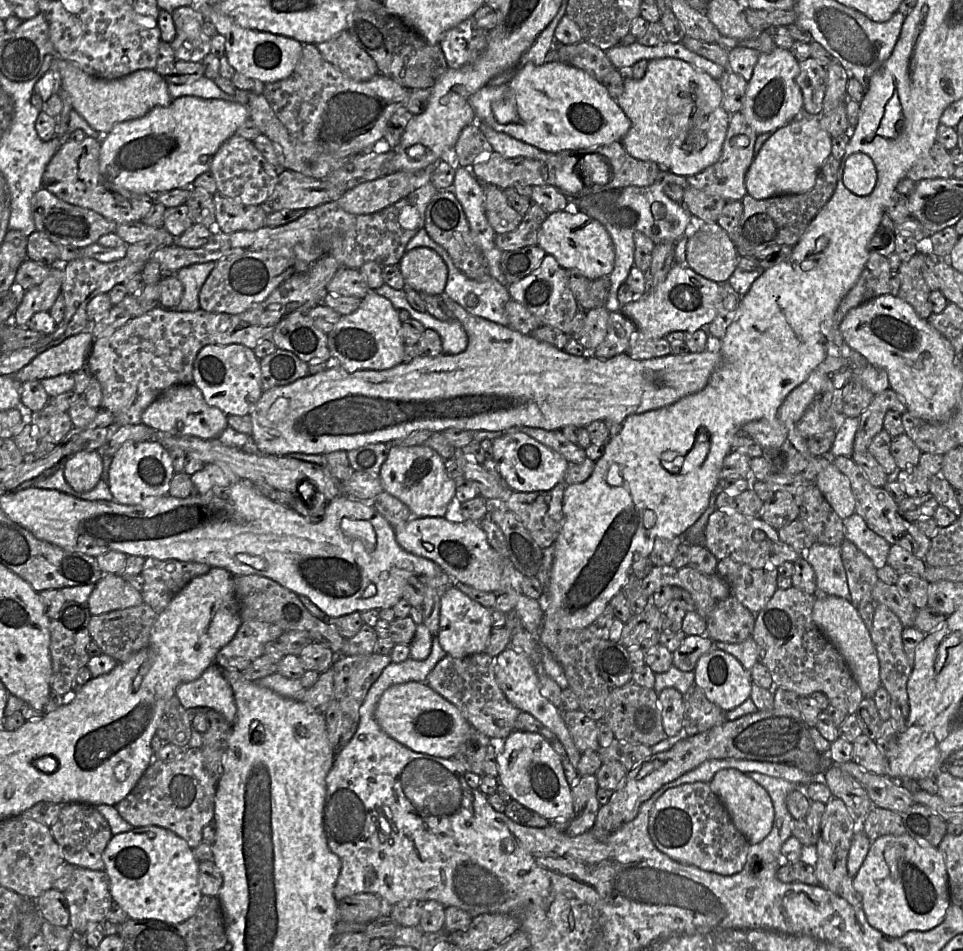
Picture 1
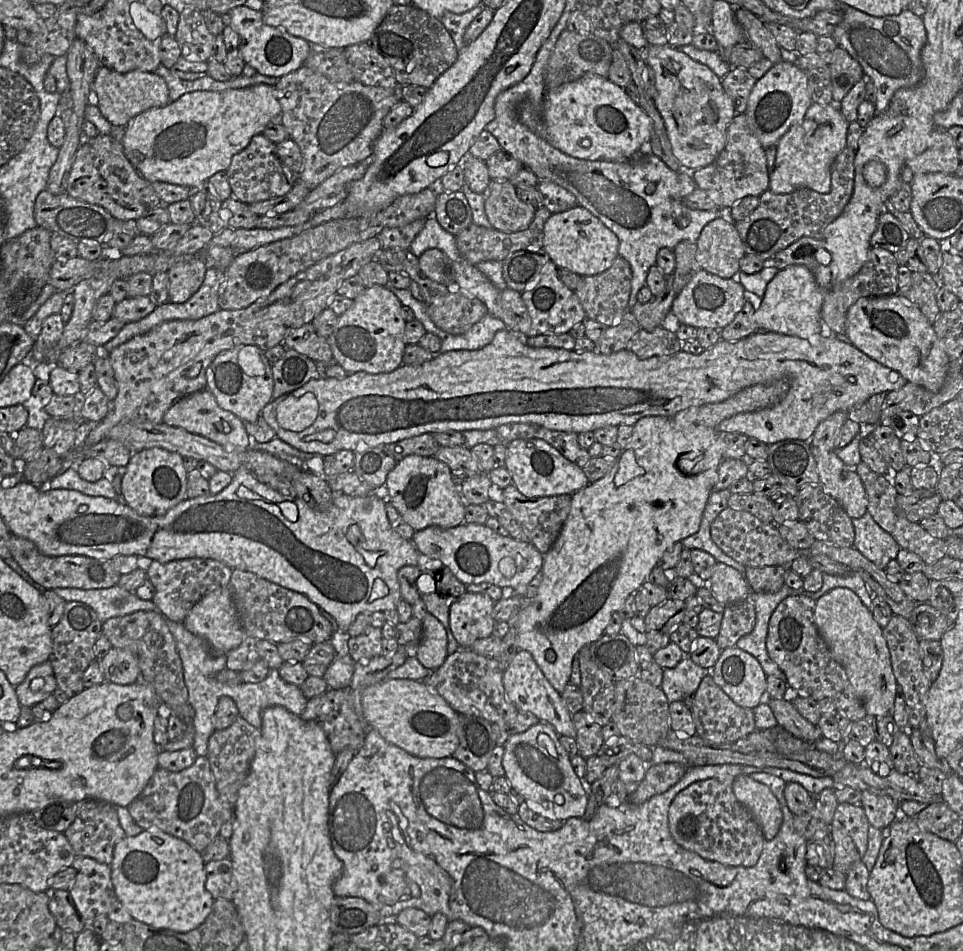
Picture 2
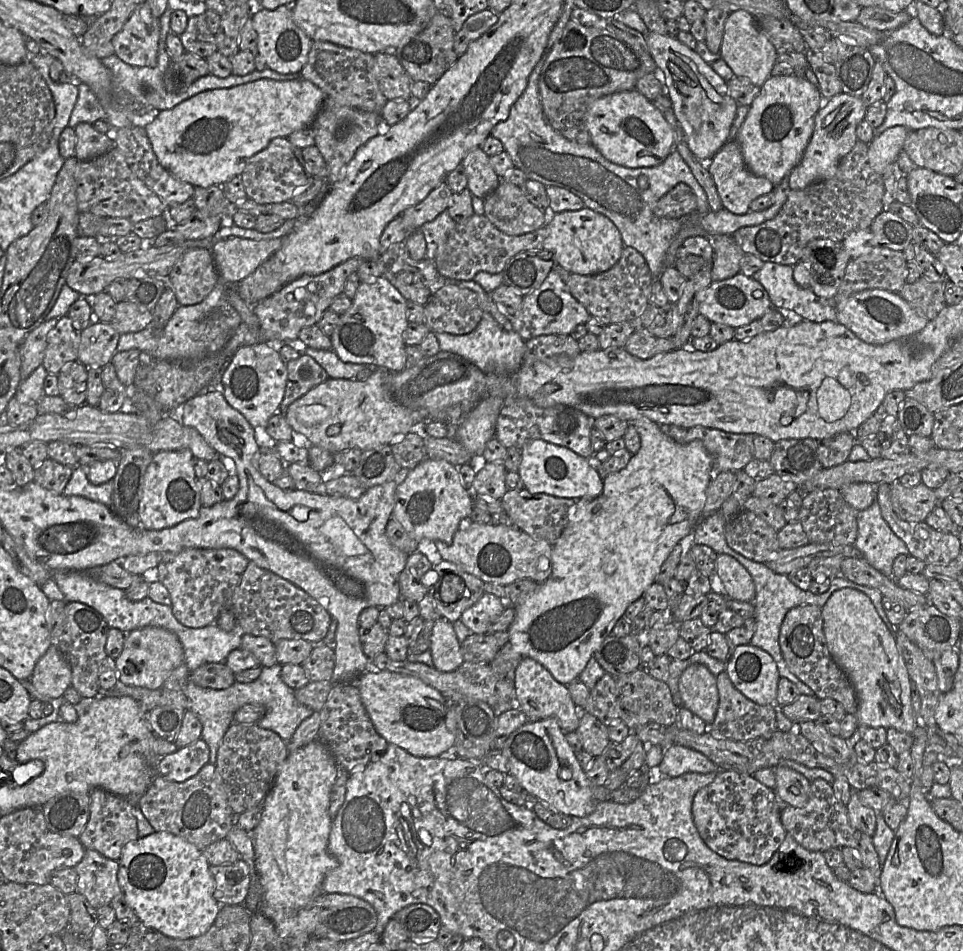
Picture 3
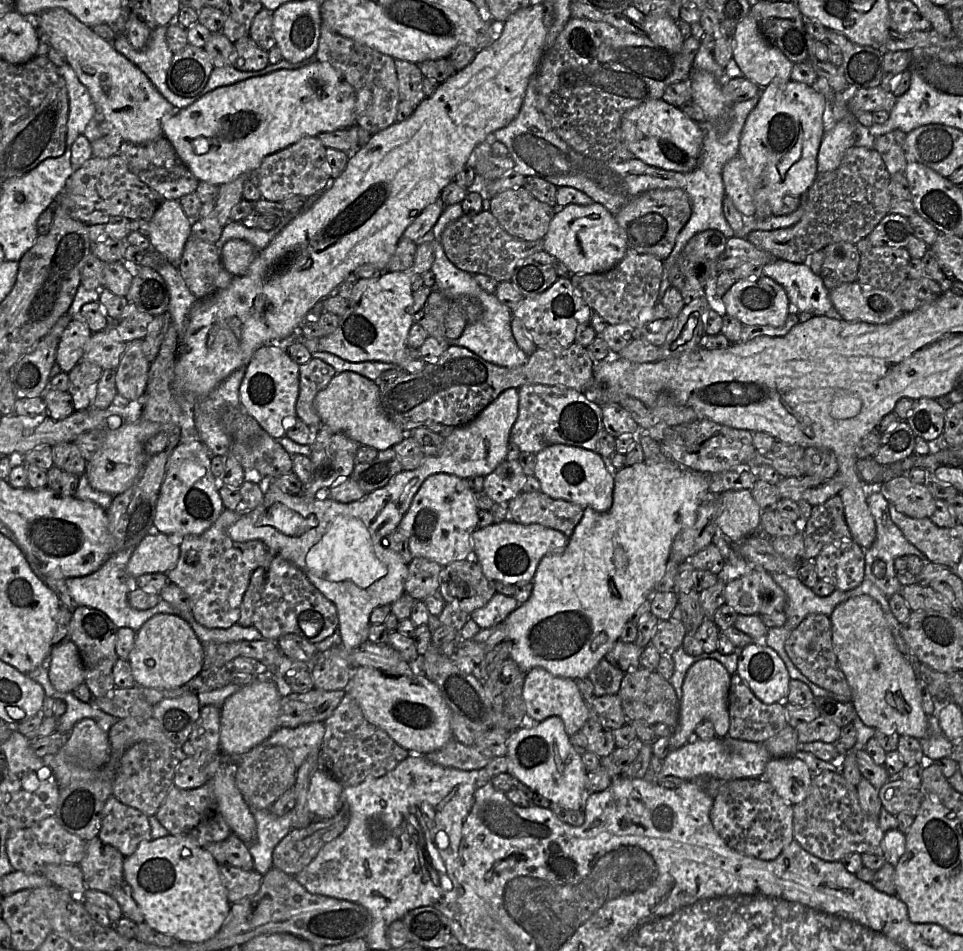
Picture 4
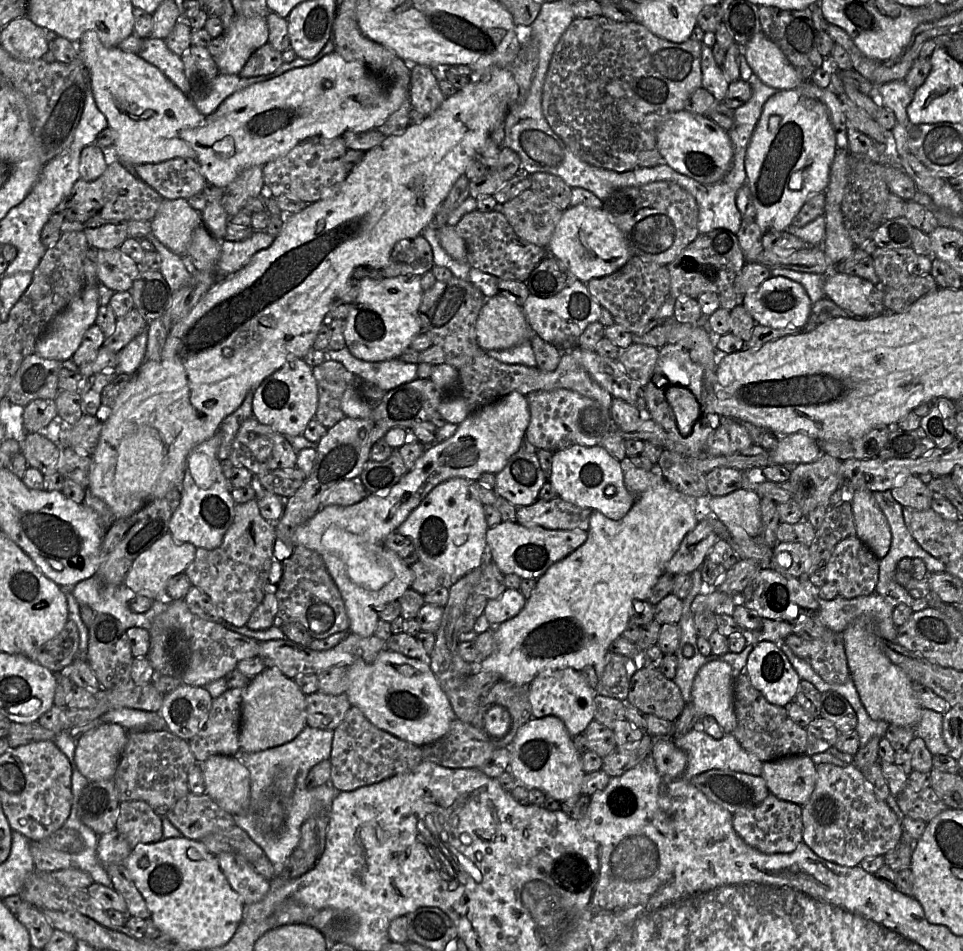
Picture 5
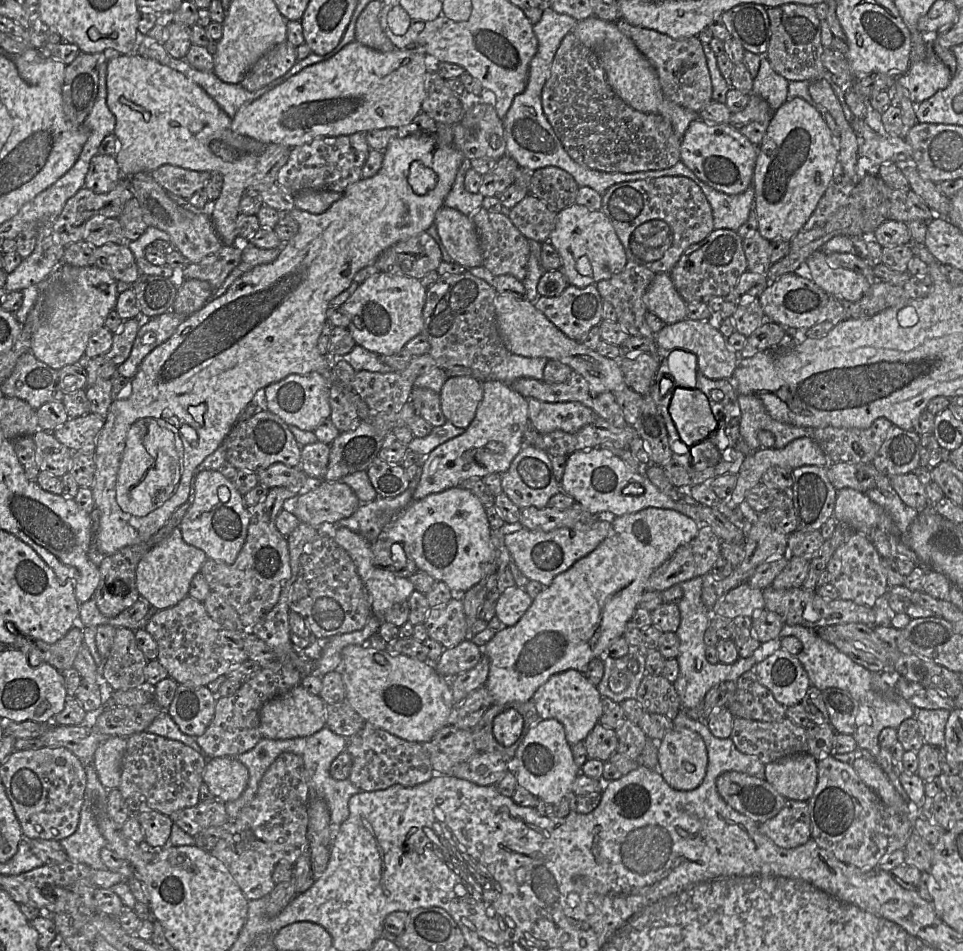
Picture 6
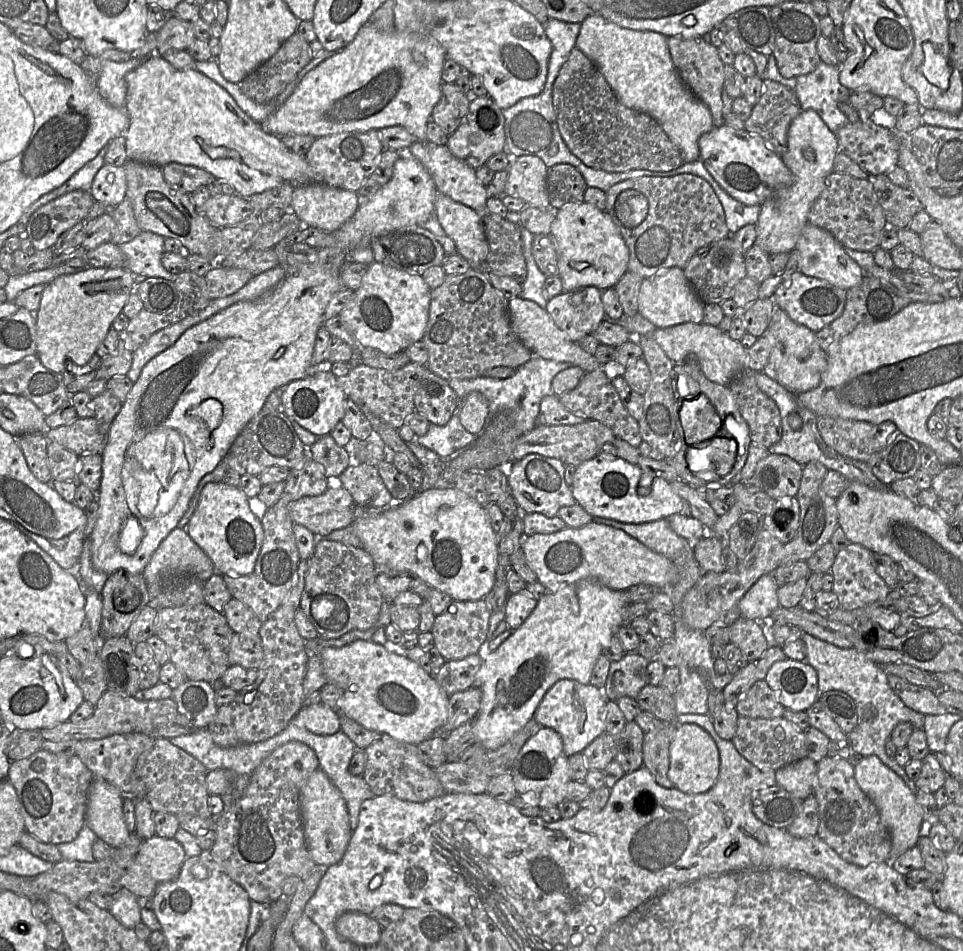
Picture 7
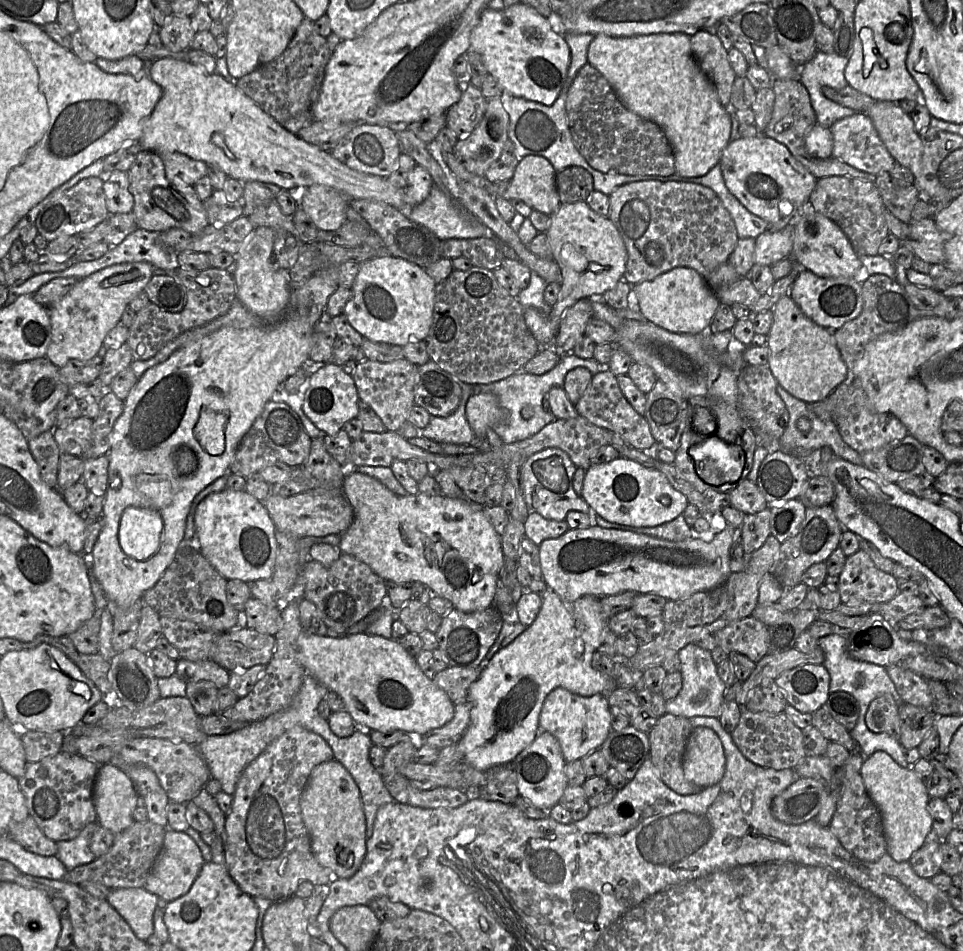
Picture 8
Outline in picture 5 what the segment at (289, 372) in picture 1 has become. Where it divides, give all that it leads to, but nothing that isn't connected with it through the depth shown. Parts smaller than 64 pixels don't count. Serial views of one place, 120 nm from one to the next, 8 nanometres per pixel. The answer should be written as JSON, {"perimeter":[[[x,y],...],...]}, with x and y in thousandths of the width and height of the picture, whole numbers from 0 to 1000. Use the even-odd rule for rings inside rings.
{"perimeter":[[[337,379],[324,388],[330,408],[330,428],[326,440],[342,451],[358,440],[354,419],[371,397],[356,383],[346,379]]]}

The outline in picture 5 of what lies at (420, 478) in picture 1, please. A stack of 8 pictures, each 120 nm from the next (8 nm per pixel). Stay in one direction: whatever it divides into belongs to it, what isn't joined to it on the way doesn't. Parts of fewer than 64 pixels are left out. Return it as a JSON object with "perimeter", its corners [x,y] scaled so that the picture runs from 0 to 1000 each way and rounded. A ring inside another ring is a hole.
{"perimeter":[[[468,503],[452,511],[411,559],[427,569],[434,590],[453,598],[460,607],[458,616],[466,619],[468,614],[499,596],[506,577],[506,557],[502,531],[490,519],[488,506]]]}

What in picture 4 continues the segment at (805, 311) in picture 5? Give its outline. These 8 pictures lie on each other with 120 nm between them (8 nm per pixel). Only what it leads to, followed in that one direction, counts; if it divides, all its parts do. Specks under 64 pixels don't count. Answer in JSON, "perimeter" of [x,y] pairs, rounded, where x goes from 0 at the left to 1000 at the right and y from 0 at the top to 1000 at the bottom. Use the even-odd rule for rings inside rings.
{"perimeter":[[[790,290],[785,294],[764,295],[748,315],[752,321],[753,331],[764,334],[773,343],[812,344],[820,330],[819,315],[814,303],[795,290]]]}

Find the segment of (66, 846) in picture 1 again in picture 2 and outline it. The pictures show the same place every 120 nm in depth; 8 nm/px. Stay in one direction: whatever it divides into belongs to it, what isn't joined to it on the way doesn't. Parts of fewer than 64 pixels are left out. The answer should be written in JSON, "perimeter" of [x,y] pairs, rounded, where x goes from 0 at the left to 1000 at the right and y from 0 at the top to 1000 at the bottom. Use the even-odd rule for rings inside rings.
{"perimeter":[[[103,841],[80,843],[76,865],[65,876],[74,887],[80,901],[91,901],[103,907],[114,910],[118,892],[131,879],[125,868],[120,849]]]}

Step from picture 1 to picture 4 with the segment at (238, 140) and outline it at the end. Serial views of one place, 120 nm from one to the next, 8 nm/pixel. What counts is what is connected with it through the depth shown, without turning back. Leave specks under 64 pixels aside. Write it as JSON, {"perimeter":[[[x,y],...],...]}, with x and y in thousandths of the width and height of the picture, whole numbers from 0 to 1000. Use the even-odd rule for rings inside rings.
{"perimeter":[[[329,143],[316,144],[298,156],[276,164],[270,175],[258,183],[258,187],[277,211],[294,212],[303,206],[323,207],[336,201],[346,190],[339,158]]]}

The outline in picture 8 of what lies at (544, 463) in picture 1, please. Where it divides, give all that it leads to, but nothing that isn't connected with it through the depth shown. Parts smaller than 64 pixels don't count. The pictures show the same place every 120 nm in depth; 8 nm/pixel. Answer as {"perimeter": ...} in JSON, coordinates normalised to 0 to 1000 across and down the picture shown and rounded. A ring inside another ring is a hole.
{"perimeter":[[[644,478],[632,487],[613,489],[609,493],[602,522],[626,546],[659,554],[679,554],[698,548],[702,544],[709,542],[715,529],[712,522],[700,514],[692,501],[684,494],[671,492],[663,486]]]}

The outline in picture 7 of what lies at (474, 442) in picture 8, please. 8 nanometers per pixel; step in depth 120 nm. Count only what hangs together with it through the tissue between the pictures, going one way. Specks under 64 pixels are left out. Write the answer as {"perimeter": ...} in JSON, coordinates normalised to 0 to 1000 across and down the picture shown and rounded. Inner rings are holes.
{"perimeter":[[[476,428],[464,446],[448,446],[444,454],[440,458],[434,458],[431,466],[451,474],[460,483],[468,482],[475,473],[490,468],[496,458],[480,448]]]}

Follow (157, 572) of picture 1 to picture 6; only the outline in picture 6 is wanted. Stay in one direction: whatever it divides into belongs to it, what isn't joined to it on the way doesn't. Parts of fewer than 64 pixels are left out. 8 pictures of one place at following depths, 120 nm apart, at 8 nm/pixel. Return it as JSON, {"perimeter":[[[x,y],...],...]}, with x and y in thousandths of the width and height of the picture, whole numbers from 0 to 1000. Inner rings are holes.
{"perimeter":[[[314,510],[279,514],[275,525],[256,533],[260,542],[256,565],[244,591],[237,594],[215,587],[208,598],[207,603],[218,620],[235,630],[255,660],[260,661],[286,637],[296,612],[302,608],[298,567],[288,556],[286,547],[295,535],[296,528],[308,523],[316,515]]]}

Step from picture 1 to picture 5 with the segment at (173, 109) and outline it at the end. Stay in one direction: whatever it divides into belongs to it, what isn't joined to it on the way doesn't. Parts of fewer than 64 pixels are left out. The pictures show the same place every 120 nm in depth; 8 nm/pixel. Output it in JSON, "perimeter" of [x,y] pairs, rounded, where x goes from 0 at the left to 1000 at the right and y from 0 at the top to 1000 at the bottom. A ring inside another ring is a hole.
{"perimeter":[[[344,56],[327,67],[306,72],[277,85],[262,88],[235,103],[205,135],[191,136],[187,144],[204,162],[214,190],[234,199],[250,181],[297,163],[306,154],[326,144],[347,146],[360,138],[389,137],[425,104],[425,95],[399,86],[373,64],[359,64]]]}

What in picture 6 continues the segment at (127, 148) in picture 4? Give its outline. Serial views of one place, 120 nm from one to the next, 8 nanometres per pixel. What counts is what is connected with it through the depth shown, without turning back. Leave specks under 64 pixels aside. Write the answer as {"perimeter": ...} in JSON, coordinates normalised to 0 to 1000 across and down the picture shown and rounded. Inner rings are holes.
{"perimeter":[[[169,174],[156,181],[158,187],[175,204],[191,209],[210,200],[218,189],[215,180],[201,180],[180,174]]]}

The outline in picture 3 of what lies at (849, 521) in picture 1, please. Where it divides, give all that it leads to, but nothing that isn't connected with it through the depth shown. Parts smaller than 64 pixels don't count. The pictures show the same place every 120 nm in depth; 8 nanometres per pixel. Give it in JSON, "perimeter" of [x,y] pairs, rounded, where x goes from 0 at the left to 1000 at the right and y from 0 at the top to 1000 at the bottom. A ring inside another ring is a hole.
{"perimeter":[[[910,526],[903,533],[890,539],[890,565],[887,574],[894,585],[911,600],[922,608],[927,608],[926,594],[934,584],[944,584],[941,572],[931,565],[917,546]]]}

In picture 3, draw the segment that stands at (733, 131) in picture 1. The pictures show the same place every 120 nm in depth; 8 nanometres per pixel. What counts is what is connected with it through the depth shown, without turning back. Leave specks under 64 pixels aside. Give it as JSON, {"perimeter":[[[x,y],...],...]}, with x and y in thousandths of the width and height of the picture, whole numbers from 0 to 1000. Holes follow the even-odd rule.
{"perimeter":[[[756,147],[735,169],[734,178],[741,189],[751,220],[773,226],[779,222],[779,215],[789,206],[801,203],[804,195],[793,186],[785,185],[776,176],[765,147]]]}

